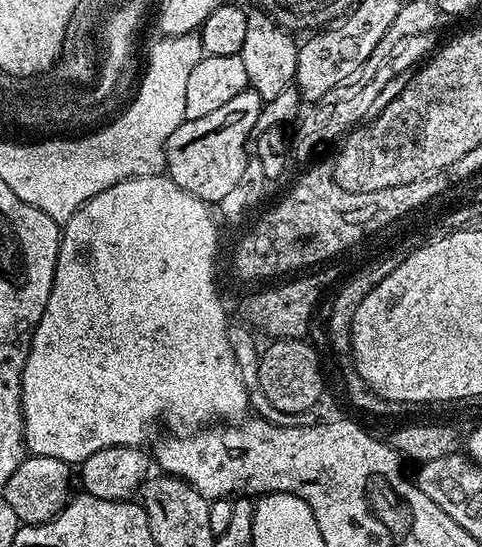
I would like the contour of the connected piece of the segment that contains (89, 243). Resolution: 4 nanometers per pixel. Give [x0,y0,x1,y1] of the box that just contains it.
[21,173,250,464]

